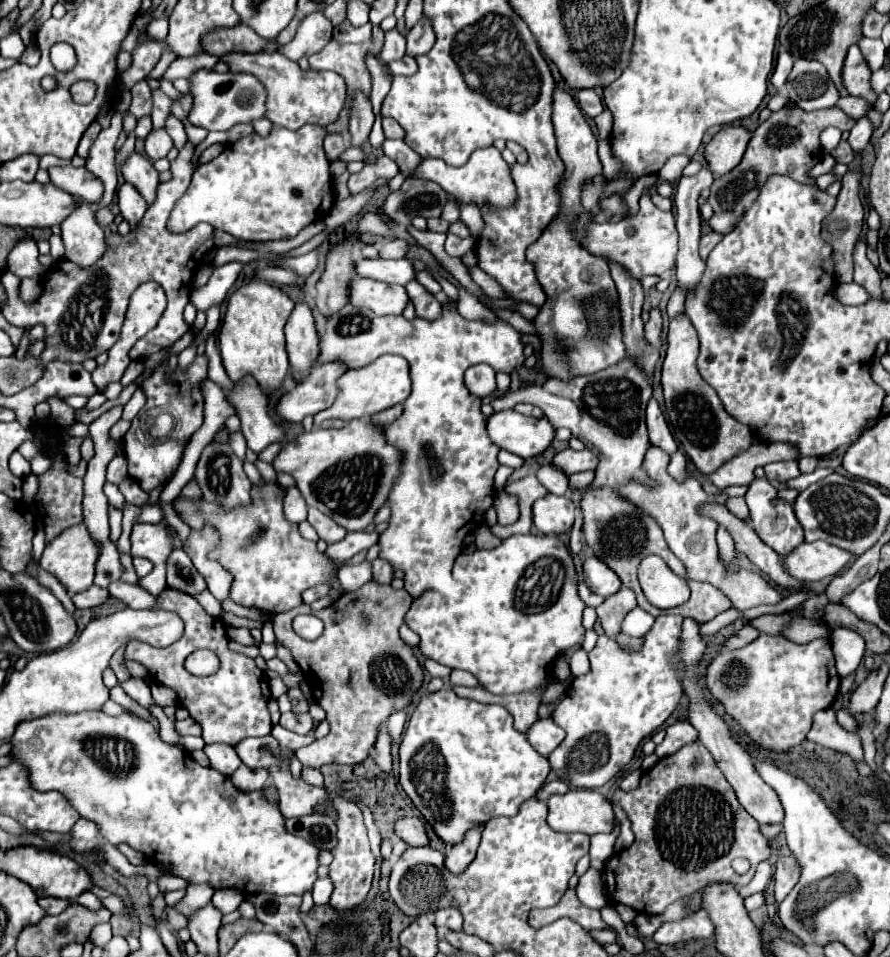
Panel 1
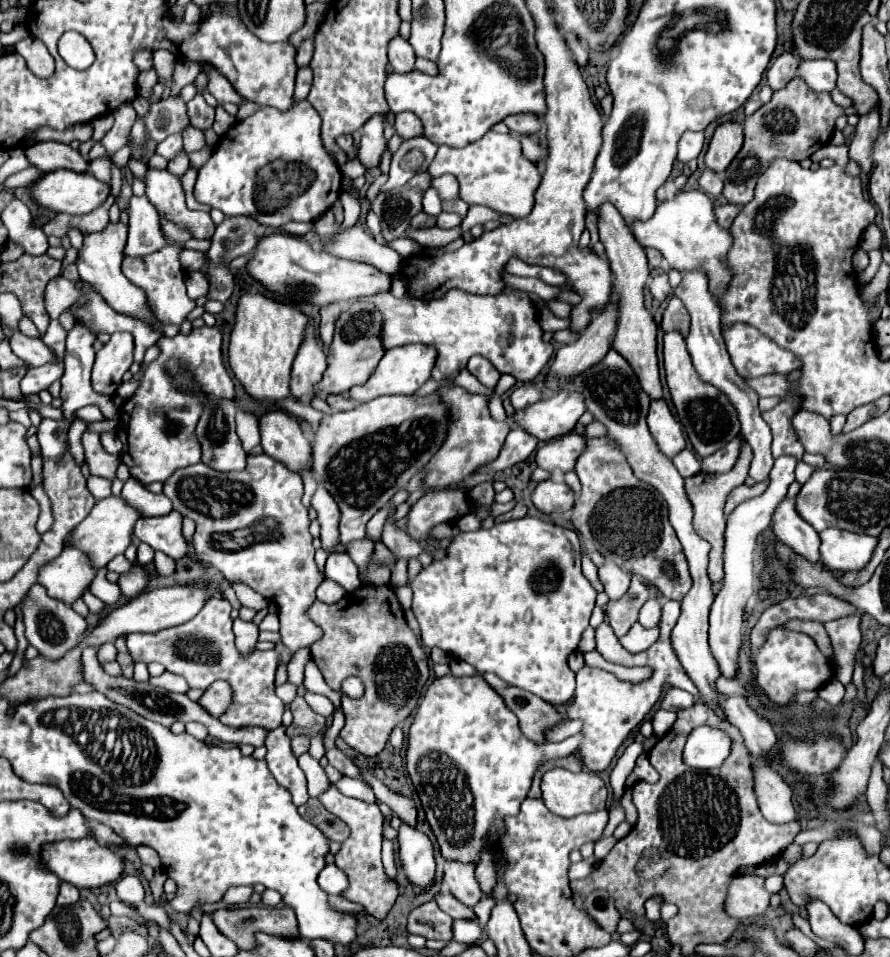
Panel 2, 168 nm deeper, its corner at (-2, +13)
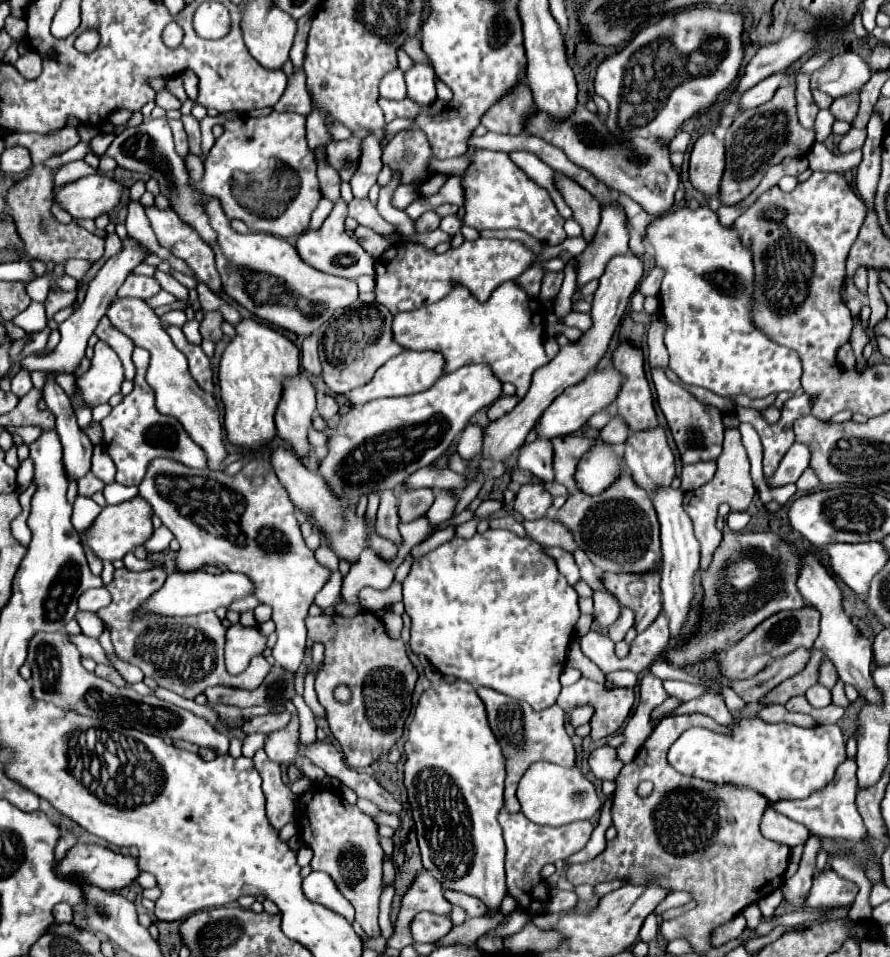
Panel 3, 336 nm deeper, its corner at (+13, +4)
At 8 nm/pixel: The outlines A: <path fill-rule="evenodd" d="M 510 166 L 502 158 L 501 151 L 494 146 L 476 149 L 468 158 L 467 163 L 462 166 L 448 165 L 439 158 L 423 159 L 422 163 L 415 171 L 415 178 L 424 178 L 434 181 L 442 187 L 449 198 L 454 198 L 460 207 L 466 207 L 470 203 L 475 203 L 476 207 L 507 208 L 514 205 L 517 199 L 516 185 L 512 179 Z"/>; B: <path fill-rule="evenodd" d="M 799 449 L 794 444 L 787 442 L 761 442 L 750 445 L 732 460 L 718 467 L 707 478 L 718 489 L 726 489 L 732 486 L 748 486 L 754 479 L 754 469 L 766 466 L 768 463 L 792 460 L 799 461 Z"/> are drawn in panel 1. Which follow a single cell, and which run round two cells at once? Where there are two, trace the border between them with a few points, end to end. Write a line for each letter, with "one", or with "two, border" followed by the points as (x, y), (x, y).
A: one
B: one

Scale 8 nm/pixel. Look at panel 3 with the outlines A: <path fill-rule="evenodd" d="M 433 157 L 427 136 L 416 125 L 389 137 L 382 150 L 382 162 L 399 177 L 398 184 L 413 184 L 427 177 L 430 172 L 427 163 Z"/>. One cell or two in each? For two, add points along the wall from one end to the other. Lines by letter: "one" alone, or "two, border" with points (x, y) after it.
A: one

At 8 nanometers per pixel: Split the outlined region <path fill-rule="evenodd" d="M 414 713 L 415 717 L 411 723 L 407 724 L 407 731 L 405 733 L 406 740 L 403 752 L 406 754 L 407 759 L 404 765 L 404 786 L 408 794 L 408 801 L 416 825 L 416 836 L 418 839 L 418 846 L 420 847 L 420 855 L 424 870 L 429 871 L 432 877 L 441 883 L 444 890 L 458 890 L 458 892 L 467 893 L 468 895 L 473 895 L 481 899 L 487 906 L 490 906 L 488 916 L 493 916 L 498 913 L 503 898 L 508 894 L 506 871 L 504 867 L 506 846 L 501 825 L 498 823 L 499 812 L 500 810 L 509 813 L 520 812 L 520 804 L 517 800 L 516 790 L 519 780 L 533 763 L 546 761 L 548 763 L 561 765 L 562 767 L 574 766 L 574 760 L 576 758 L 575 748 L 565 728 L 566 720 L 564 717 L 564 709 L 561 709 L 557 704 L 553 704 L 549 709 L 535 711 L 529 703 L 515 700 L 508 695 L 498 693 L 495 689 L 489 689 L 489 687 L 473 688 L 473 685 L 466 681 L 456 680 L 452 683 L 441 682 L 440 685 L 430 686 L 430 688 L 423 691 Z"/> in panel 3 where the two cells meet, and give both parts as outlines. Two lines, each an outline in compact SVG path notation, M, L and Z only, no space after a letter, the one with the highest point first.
M456 680L452 683L441 682L440 685L430 686L430 688L423 691L414 713L415 717L411 723L407 724L407 731L405 733L406 740L403 752L406 754L407 759L404 765L404 786L408 794L408 801L416 825L416 836L424 870L429 871L432 877L441 883L444 890L458 890L458 892L467 893L468 895L473 895L481 899L487 906L490 906L488 916L493 916L498 913L503 898L508 894L504 867L506 846L501 825L498 823L499 812L504 806L503 795L506 771L501 747L497 744L497 739L494 737L494 733L488 725L485 705L483 700L478 697L476 688L473 688L473 685L463 680Z
M489 687L476 688L478 697L483 700L489 728L501 747L505 761L506 777L504 781L504 806L502 810L509 813L520 812L516 790L519 780L535 762L546 761L562 767L573 767L576 758L574 744L567 735L564 709L553 704L549 709L535 711L525 701L515 700L508 695L498 693Z

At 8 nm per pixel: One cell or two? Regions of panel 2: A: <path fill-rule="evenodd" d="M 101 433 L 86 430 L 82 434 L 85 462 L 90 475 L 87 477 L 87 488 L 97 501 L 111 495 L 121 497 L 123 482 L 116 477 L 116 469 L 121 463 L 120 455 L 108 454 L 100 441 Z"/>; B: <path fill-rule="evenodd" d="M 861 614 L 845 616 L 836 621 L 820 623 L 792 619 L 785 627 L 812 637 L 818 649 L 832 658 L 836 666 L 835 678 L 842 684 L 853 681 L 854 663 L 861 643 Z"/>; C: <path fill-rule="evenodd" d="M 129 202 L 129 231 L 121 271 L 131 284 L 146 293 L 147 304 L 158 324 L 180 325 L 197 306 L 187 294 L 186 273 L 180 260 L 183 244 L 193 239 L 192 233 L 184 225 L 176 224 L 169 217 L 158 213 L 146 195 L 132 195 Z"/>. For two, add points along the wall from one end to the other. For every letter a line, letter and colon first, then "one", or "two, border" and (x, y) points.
A: two, border (90, 475), (107, 478), (110, 481), (111, 494)
B: two, border (823, 623), (822, 625), (831, 643), (832, 657)
C: two, border (160, 214), (158, 221), (164, 244), (145, 255), (125, 256)

